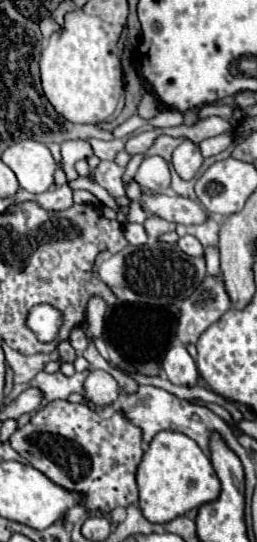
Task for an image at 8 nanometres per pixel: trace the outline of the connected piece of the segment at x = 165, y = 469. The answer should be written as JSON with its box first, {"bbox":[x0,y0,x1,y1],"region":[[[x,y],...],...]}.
{"bbox":[137,431,221,523],"region":[[[161,431],[151,441],[137,469],[137,485],[141,513],[151,523],[169,523],[171,519],[185,515],[189,509],[215,501],[221,491],[209,457],[193,439],[173,431]]]}

